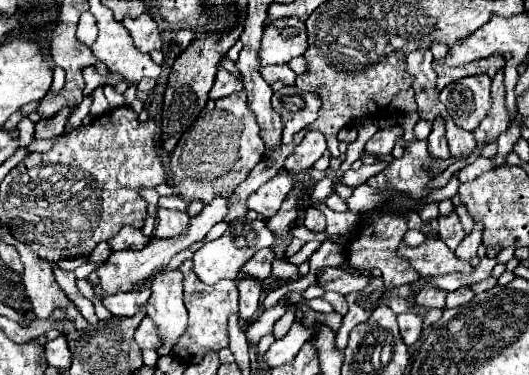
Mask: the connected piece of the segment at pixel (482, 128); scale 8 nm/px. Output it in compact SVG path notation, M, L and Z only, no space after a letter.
M504 70L492 78L492 108L480 126L474 130L476 142L496 142L496 138L510 126L510 114L506 108Z

